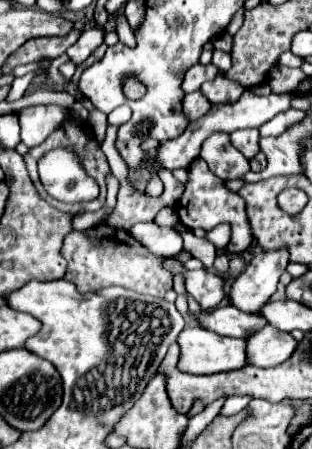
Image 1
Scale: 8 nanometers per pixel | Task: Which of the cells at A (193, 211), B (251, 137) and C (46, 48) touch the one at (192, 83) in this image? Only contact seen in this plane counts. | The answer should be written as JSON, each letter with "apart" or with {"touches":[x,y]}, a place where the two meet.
{"A":"apart","B":"apart","C":"apart"}

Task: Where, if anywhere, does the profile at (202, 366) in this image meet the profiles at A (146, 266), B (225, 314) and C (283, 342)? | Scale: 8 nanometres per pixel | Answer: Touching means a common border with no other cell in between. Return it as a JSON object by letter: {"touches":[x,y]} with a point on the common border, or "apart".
{"A":"apart","B":{"touches":[217,333]},"C":{"touches":[244,352]}}

